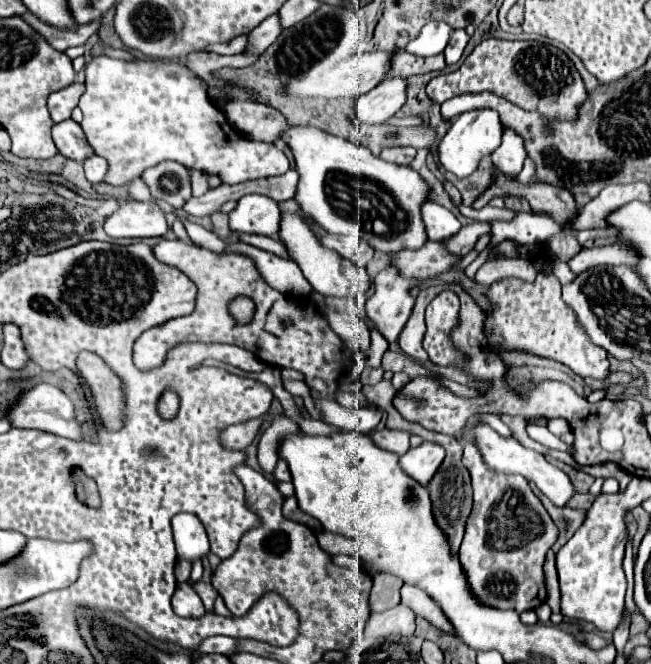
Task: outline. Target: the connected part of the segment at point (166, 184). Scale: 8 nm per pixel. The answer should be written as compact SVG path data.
M162 162L148 168L142 178L154 198L168 202L176 210L182 210L182 206L192 198L188 170L178 162Z

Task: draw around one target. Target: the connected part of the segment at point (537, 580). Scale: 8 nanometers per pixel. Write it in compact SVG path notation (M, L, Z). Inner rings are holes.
M466 442L462 464L468 468L474 490L472 512L460 546L460 560L466 568L470 588L478 600L496 608L514 608L518 614L546 602L542 564L558 538L558 528L532 492L524 476L502 476L490 472L472 442Z

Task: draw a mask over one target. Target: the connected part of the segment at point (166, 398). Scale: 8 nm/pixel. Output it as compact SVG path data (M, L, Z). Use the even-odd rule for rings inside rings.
M166 390L166 392L162 394L160 402L158 402L158 410L162 412L162 416L170 418L170 416L176 412L176 408L178 408L178 396L176 396L174 392Z

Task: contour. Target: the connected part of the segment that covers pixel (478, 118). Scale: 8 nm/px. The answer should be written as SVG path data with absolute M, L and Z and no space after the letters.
M484 108L484 110L474 110L474 112L460 114L458 118L452 120L450 130L446 132L446 136L438 144L438 160L440 160L440 164L458 178L470 176L478 168L478 162L498 148L502 130L504 128L500 124L500 118L498 118L498 114L494 110Z

